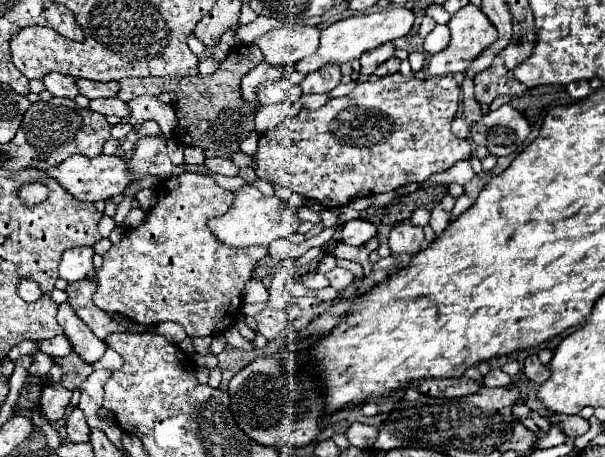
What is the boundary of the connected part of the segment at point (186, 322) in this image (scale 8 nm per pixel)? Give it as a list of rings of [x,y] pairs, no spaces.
[[[179,174],[167,178],[157,194],[157,204],[147,212],[141,226],[127,230],[123,240],[115,242],[103,254],[103,268],[97,272],[97,292],[93,294],[95,306],[105,312],[121,314],[137,324],[155,326],[161,322],[177,322],[185,328],[189,338],[215,336],[237,322],[243,288],[251,278],[257,260],[267,256],[267,248],[251,246],[247,250],[233,250],[221,244],[207,228],[207,220],[225,214],[233,206],[233,192],[223,190],[209,176]]]

